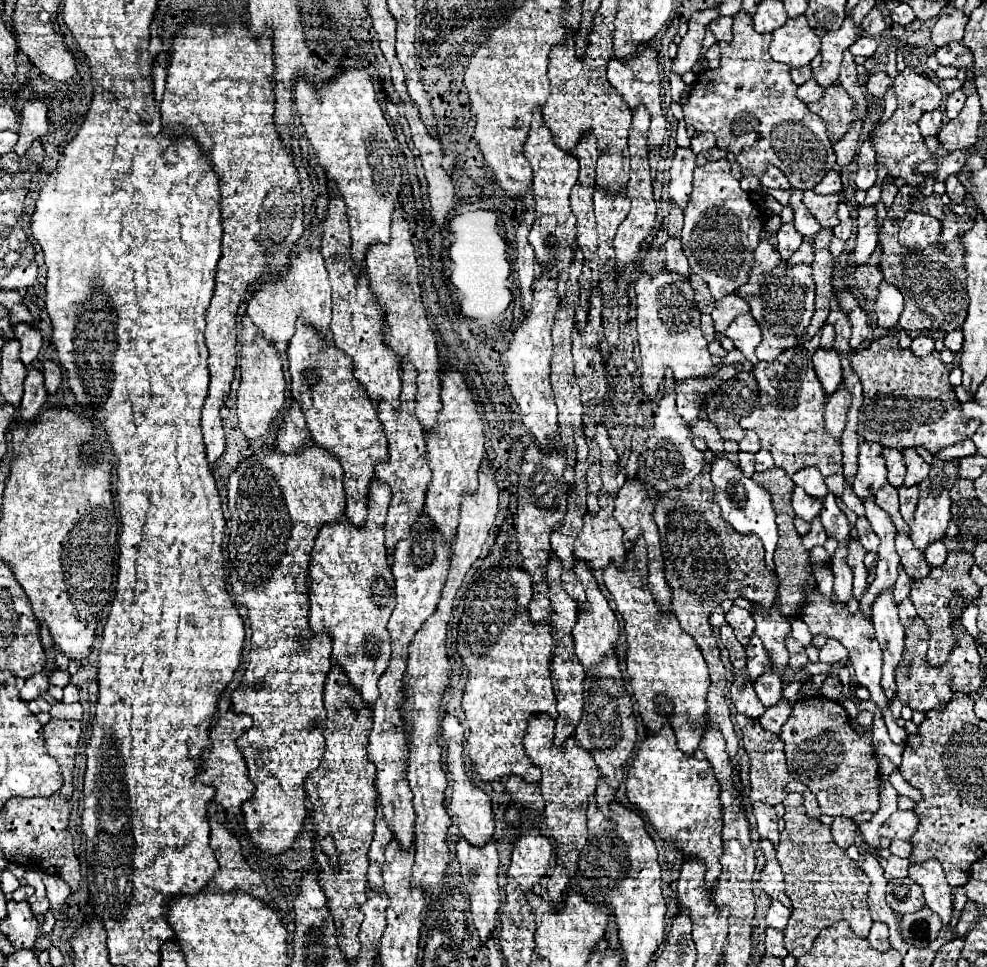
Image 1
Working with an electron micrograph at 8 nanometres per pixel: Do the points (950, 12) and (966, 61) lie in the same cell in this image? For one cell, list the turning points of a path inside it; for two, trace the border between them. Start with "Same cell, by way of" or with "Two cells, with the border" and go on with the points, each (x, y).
Two cells, with the border (938, 48), (943, 47), (944, 45), (947, 45), (948, 43), (954, 41), (962, 42)

